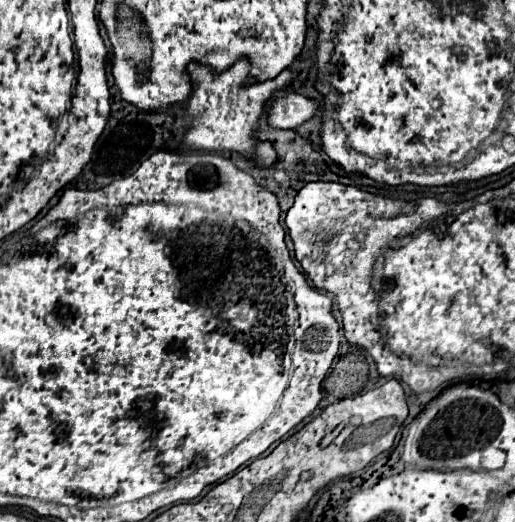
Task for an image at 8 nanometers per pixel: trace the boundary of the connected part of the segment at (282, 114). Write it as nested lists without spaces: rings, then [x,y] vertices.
[[[285,94],[277,98],[269,110],[269,124],[275,128],[297,128],[311,120],[319,110],[319,102],[303,94]]]

